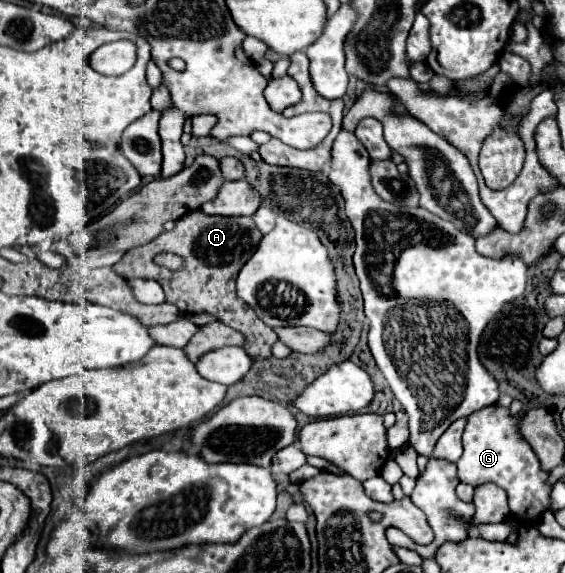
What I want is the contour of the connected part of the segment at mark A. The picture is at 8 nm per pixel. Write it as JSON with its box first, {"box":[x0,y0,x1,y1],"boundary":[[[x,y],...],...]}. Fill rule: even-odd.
{"box":[113,210,279,360],"boundary":[[[195,210],[195,212],[185,214],[185,218],[179,218],[175,230],[163,232],[153,242],[137,248],[137,250],[129,250],[117,264],[113,264],[113,272],[123,278],[157,280],[167,294],[167,302],[179,306],[179,310],[183,314],[209,312],[209,314],[217,316],[217,320],[239,330],[241,334],[245,334],[245,338],[247,338],[245,350],[249,354],[253,354],[253,358],[257,358],[257,360],[269,358],[271,348],[279,338],[273,328],[265,326],[265,322],[261,322],[257,318],[257,314],[253,314],[253,310],[249,306],[245,306],[245,302],[241,298],[237,298],[235,282],[233,282],[237,278],[241,266],[257,250],[261,238],[263,238],[263,234],[255,226],[253,218],[209,216],[201,210]],[[159,252],[173,252],[173,254],[181,256],[185,260],[185,268],[179,272],[171,272],[167,268],[157,266],[153,262],[153,258]]]}

